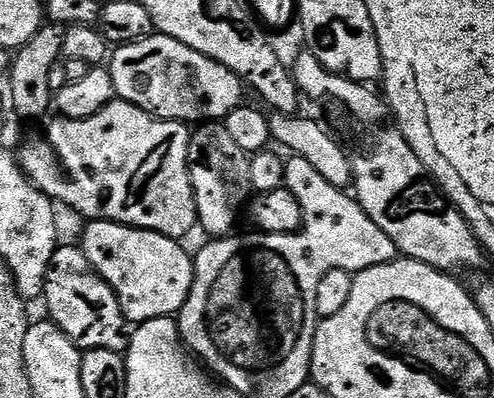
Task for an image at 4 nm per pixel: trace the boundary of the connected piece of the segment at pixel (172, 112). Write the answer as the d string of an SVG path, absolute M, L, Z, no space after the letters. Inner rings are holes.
M155 35L145 37L142 41L131 41L117 46L114 58L108 61L112 75L114 92L121 100L140 107L145 113L159 117L162 121L180 121L183 123L218 123L228 116L233 109L243 104L242 90L244 84L231 69L216 63L200 51L192 51L174 37Z

